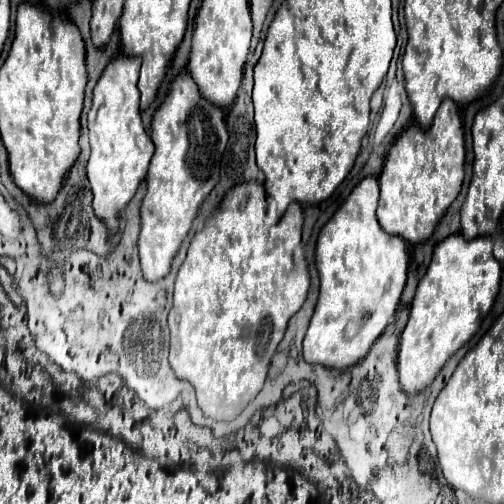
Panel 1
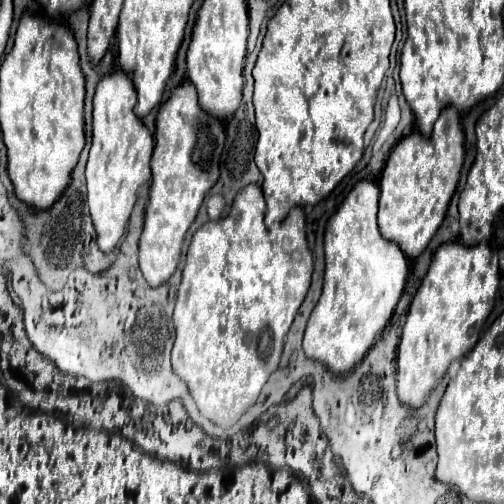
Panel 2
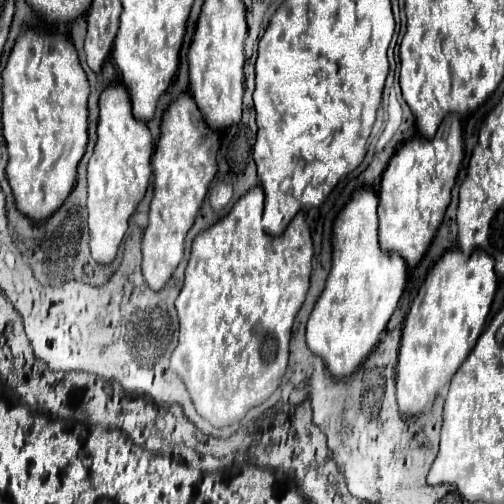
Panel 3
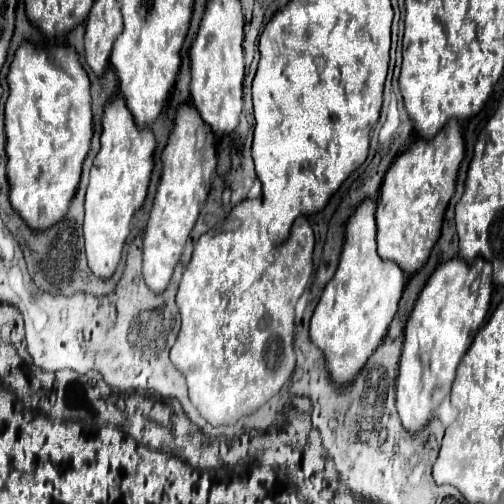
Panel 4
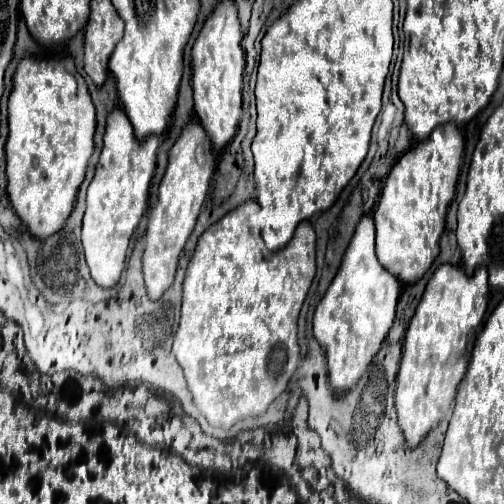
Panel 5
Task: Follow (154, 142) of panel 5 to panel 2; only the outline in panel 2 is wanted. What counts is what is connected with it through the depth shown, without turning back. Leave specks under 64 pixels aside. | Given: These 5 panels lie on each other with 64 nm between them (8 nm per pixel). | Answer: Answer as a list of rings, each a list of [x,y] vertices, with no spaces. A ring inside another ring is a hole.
[[[116,70],[102,78],[94,96],[94,140],[86,164],[88,206],[96,228],[96,244],[104,254],[110,254],[122,238],[138,190],[150,182],[150,158],[154,140],[142,120],[134,114],[136,92],[128,84],[128,76]]]

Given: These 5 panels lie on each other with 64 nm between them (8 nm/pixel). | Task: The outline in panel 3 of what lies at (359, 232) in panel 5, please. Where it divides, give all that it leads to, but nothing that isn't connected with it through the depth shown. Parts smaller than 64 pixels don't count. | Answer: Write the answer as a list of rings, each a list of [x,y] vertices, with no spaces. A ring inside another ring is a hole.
[[[360,188],[352,200],[346,204],[346,208],[340,212],[340,216],[334,222],[334,256],[332,256],[332,270],[326,280],[326,288],[320,294],[306,328],[306,342],[308,348],[318,354],[332,376],[344,378],[356,372],[356,368],[368,358],[368,354],[374,350],[374,346],[380,340],[380,334],[386,330],[386,324],[392,316],[392,312],[398,306],[398,300],[402,296],[402,290],[406,286],[406,264],[400,256],[386,256],[380,250],[378,244],[378,196],[372,188]]]

